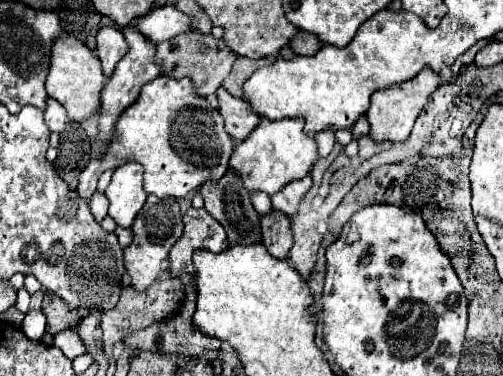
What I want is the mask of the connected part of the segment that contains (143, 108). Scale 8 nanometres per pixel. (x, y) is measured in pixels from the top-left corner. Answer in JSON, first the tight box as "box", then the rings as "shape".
{"box":[78,75,234,199],"shape":[[[158,75],[150,81],[138,101],[118,117],[114,137],[106,145],[102,157],[92,157],[78,177],[78,195],[90,199],[96,191],[98,177],[128,161],[138,161],[144,167],[144,191],[156,197],[186,197],[204,181],[218,181],[228,171],[228,159],[234,151],[232,137],[224,131],[224,121],[218,111],[208,109],[204,97],[194,93],[190,79],[172,79]]]}

